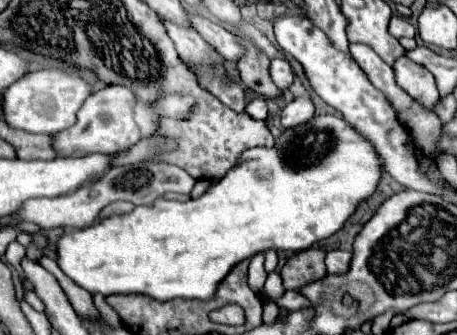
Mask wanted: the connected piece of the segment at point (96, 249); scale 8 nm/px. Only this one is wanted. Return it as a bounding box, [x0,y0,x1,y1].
[58,114,382,300]

